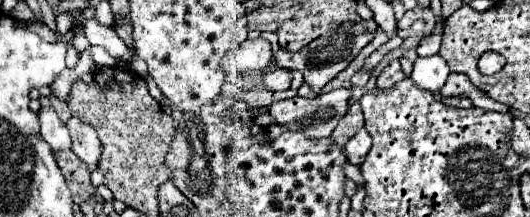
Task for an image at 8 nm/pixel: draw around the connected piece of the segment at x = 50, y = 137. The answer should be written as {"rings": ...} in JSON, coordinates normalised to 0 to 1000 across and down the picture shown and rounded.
{"rings":[[[77,493],[74,567],[77,567],[77,631],[100,677],[100,687],[119,687],[134,677],[134,631],[111,530],[104,521],[100,493]]]}

